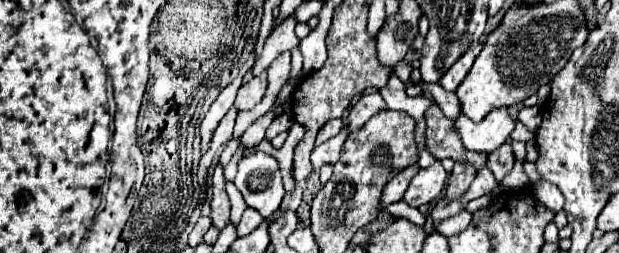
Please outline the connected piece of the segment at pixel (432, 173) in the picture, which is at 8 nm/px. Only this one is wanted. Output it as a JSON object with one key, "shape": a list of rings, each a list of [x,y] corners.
{"shape":[[[437,161],[435,165],[421,169],[409,183],[407,191],[405,191],[405,201],[411,207],[419,207],[423,203],[431,203],[435,201],[443,187],[445,187],[445,179],[447,179],[447,171],[443,169],[443,165]]]}

